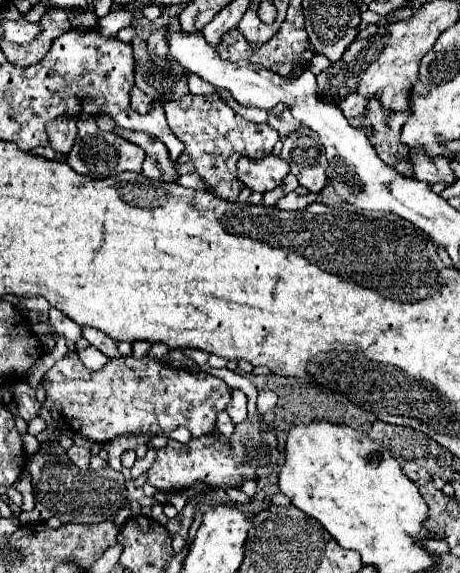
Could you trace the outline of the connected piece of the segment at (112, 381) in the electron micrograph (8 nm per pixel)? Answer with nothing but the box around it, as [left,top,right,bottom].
[42,351,230,443]

